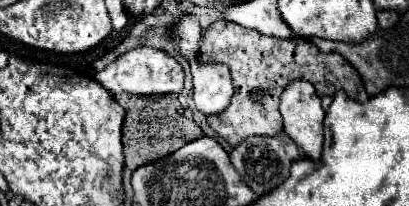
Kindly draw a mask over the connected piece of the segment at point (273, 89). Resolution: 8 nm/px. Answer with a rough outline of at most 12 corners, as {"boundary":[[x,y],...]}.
{"boundary":[[232,21],[204,33],[230,67],[232,103],[208,121],[232,147],[282,133],[280,95],[370,99],[342,55]]}

